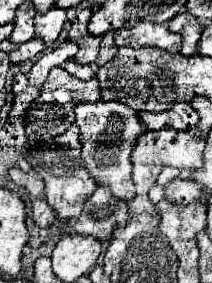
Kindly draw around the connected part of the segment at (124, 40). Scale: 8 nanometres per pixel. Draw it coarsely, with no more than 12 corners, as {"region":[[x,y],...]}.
{"region":[[150,21],[114,33],[118,47],[180,53],[180,35]]}

